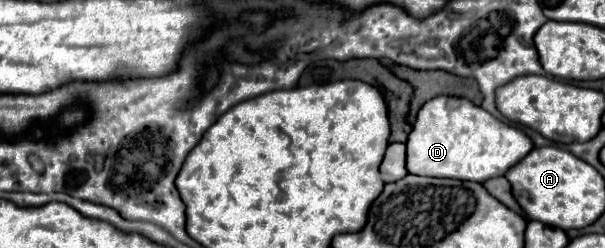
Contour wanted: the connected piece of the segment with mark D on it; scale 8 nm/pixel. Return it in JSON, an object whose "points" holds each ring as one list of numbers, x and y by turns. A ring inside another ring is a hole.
{"points":[[435,96,417,112,405,146,405,164,411,174,485,182,489,178,503,176,511,166,527,156,527,152,531,152,533,142,519,128,497,120,467,98]]}

